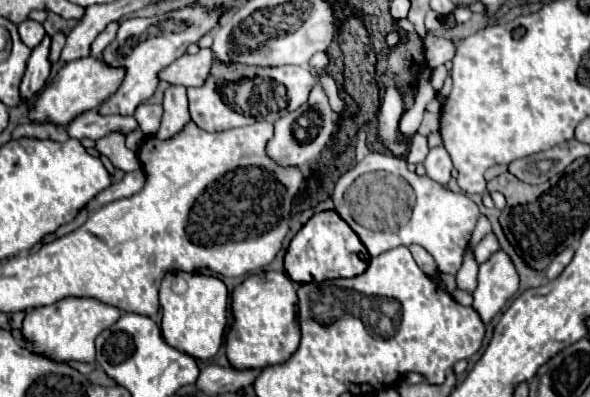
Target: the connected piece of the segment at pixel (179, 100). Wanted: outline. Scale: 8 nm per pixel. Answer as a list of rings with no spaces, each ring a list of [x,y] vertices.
[[[170,86],[164,94],[164,116],[162,116],[162,126],[156,132],[156,138],[168,140],[180,134],[188,122],[190,122],[190,112],[188,112],[186,88]]]

